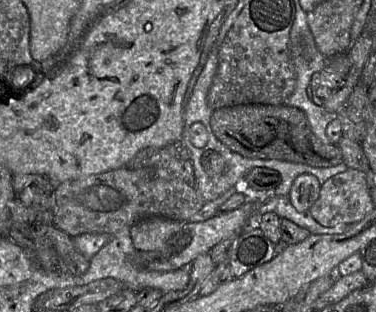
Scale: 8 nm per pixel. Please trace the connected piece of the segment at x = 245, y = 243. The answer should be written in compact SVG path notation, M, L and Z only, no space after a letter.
M244 228L233 243L228 259L234 277L243 276L248 271L269 262L277 254L273 244L258 228Z

